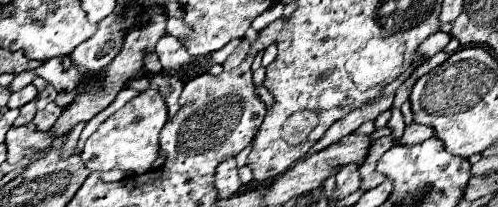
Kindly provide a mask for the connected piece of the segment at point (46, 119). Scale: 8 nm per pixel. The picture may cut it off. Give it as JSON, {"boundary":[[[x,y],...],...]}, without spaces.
{"boundary":[[[50,102],[44,110],[40,110],[36,116],[34,116],[34,124],[36,124],[36,128],[38,130],[50,130],[54,124],[56,124],[56,120],[60,118],[60,114],[62,114],[62,106],[58,106],[56,102]]]}

